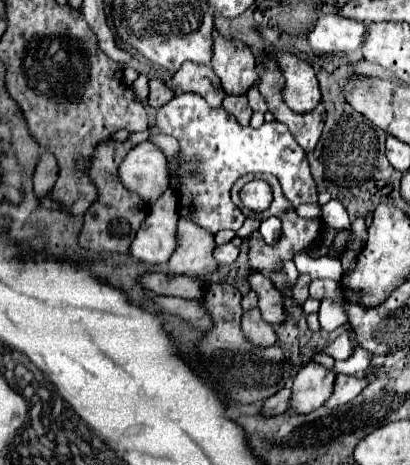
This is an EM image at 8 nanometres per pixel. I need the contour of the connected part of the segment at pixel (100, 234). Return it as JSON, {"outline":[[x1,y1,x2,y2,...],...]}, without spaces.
{"outline":[[140,132,140,134,130,134,130,138,126,142,116,142,116,140,106,140,100,142,94,148,94,154,90,158,90,166,86,168,86,176,90,178,90,182,96,186,98,190,98,198,92,202,92,206,88,208,88,212,84,214,84,226,80,230,78,242,84,250,92,250,92,252,128,252,130,240,136,236,140,224,144,222,146,214,148,214,148,206,146,202,128,192,120,180,118,180,118,166,122,162,122,158,126,156,126,152,136,144,136,142,144,142,150,136,150,132]]}

